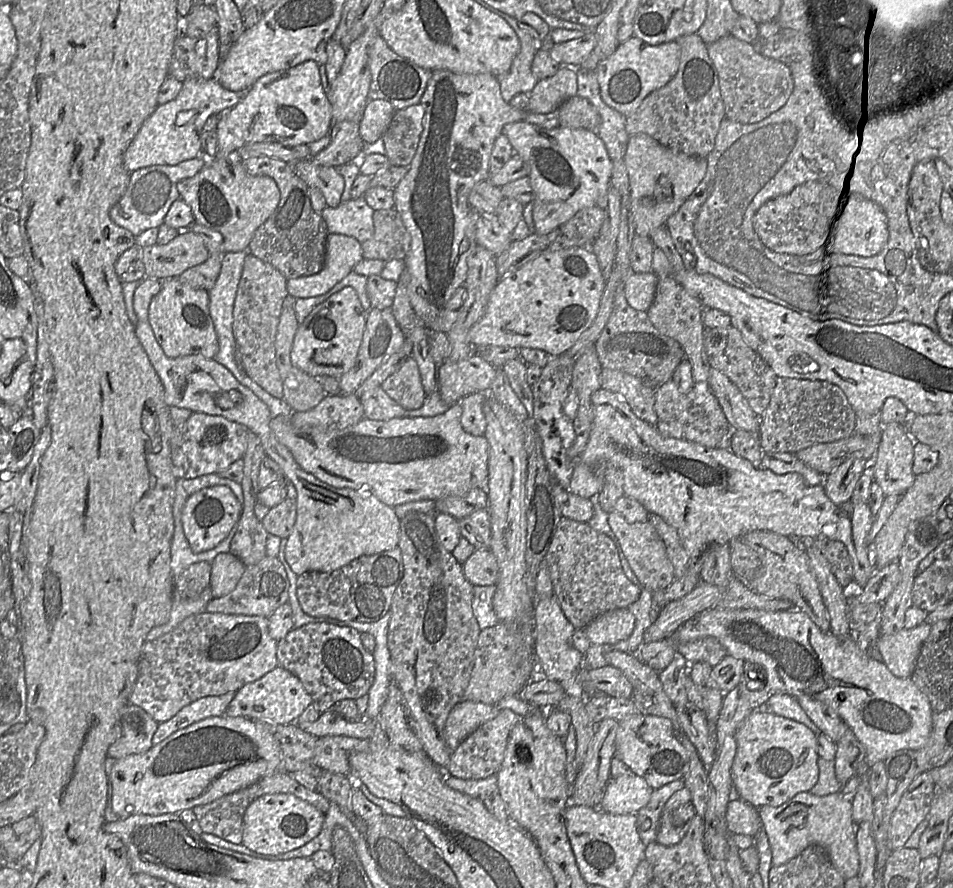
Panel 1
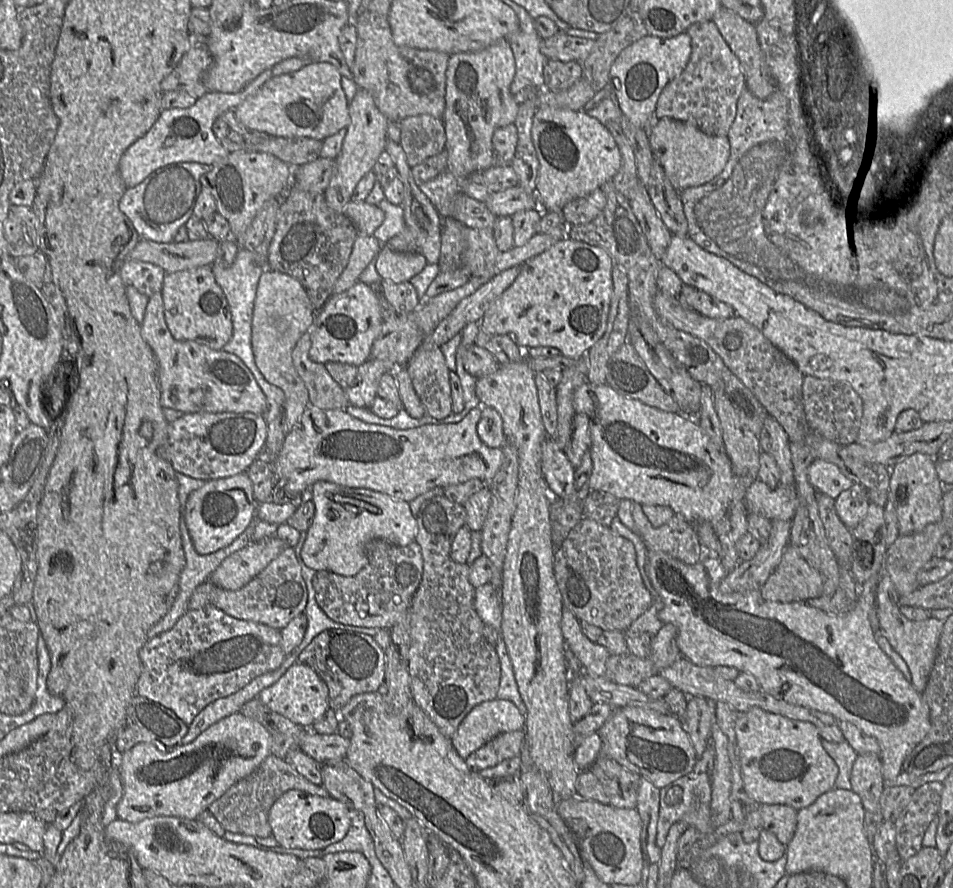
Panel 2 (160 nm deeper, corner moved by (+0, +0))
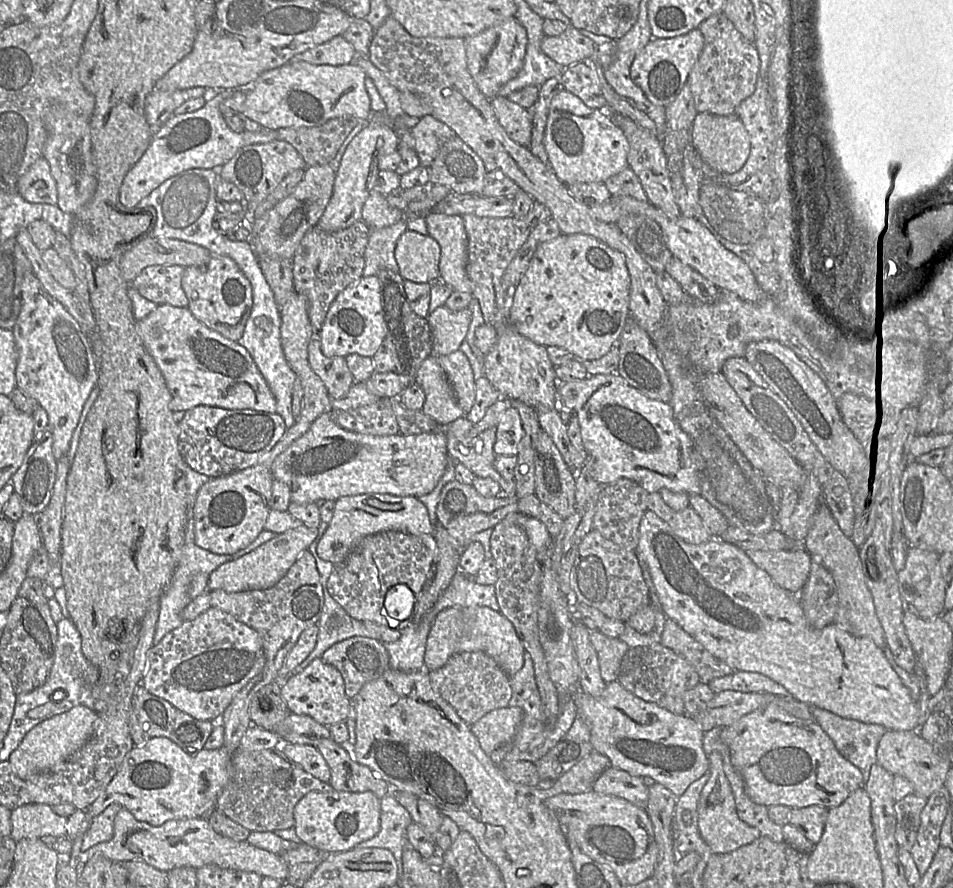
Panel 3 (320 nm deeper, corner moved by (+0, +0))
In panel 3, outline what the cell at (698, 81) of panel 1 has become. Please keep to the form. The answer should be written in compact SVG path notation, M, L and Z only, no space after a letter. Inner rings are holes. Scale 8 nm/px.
M719 12L702 22L698 27L704 37L703 50L691 69L686 85L689 85L698 113L728 116L736 114L740 103L755 90L759 75L760 59L754 43L748 42L735 28L723 12Z

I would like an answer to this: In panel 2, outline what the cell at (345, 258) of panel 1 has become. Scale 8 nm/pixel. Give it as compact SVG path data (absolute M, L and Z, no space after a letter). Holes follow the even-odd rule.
M358 234L348 263L333 286L333 293L341 293L359 280L359 275L375 259L381 242L373 236Z

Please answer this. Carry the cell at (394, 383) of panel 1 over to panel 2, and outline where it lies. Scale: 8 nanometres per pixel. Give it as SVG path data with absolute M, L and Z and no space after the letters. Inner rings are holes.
M440 347L418 349L405 369L427 415L442 419L453 412L450 369Z

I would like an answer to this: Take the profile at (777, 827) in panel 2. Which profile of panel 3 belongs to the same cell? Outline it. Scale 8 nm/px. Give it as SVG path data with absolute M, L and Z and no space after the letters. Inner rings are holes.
M815 805L791 808L787 824L797 827L815 845L823 834L828 811L829 808Z

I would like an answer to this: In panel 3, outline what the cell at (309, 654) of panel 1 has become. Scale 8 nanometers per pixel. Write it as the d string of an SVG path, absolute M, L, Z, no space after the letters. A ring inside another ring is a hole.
M353 636L336 642L321 655L322 661L334 666L344 680L345 694L352 699L367 682L376 679L389 668L389 654L381 641Z

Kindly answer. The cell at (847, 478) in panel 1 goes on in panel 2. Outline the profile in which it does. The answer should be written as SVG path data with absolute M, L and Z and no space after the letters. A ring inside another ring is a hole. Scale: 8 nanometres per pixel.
M855 483L835 498L835 508L843 523L853 529L867 515L870 502L865 488Z

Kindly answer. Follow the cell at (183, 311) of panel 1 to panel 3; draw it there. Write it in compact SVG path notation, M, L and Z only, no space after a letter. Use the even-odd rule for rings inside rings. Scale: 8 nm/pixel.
M211 255L209 261L201 266L185 267L181 285L188 299L187 308L196 319L227 339L238 341L241 338L252 310L253 292L251 283L233 259Z

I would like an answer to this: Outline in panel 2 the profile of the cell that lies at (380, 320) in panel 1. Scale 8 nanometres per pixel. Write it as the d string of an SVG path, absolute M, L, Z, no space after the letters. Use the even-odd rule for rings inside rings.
M372 357L357 366L355 383L345 389L348 405L369 409L377 397L380 379L386 372L385 363Z

